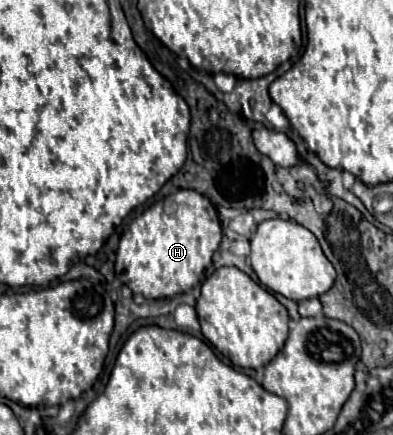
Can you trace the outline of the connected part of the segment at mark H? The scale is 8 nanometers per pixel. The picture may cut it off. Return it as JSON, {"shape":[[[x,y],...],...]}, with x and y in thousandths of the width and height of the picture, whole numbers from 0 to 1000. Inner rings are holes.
{"shape":[[[453,437],[374,476],[305,547],[295,634],[377,690],[438,685],[499,657],[565,556],[555,483],[494,437]]]}

